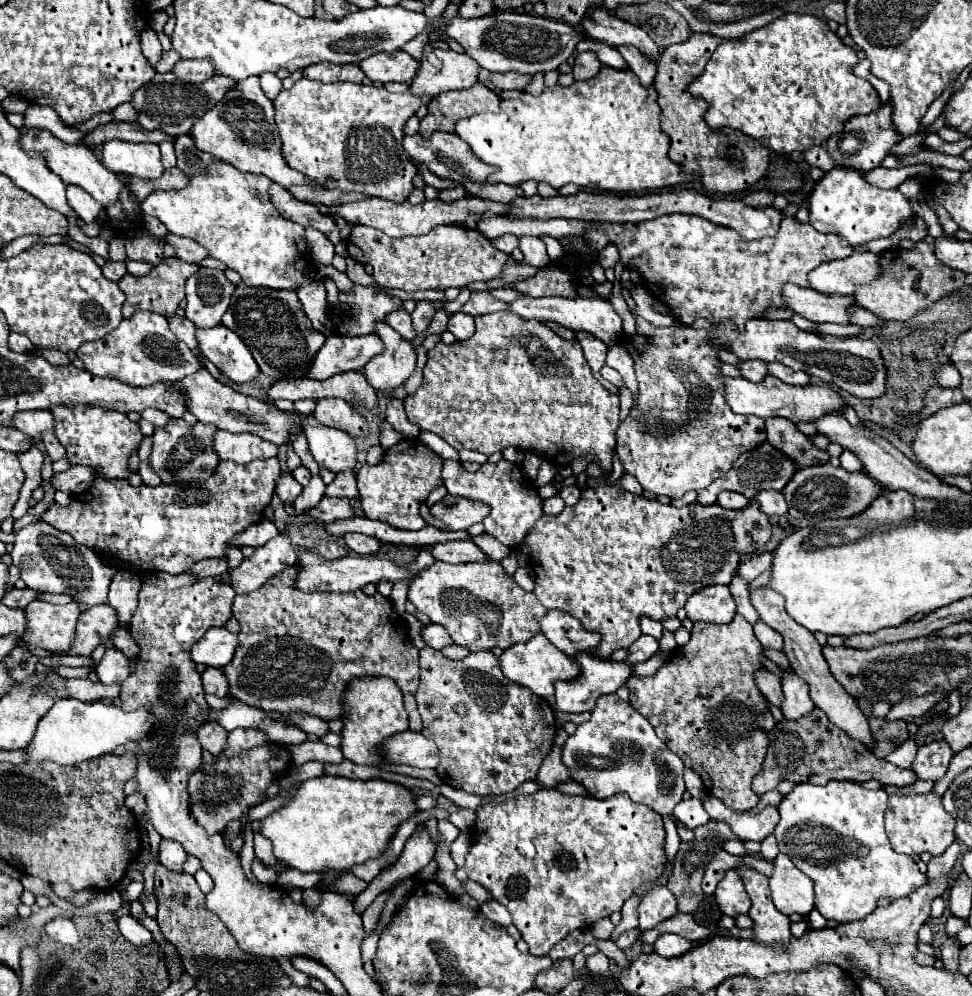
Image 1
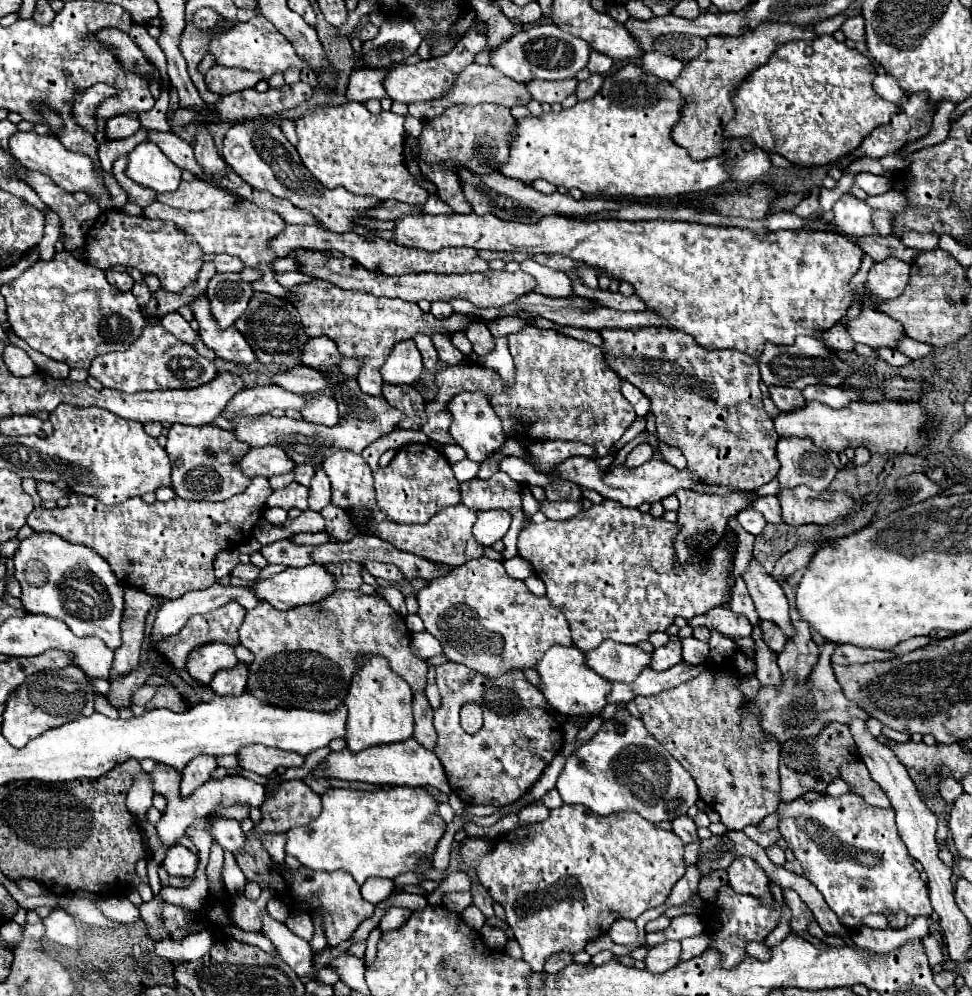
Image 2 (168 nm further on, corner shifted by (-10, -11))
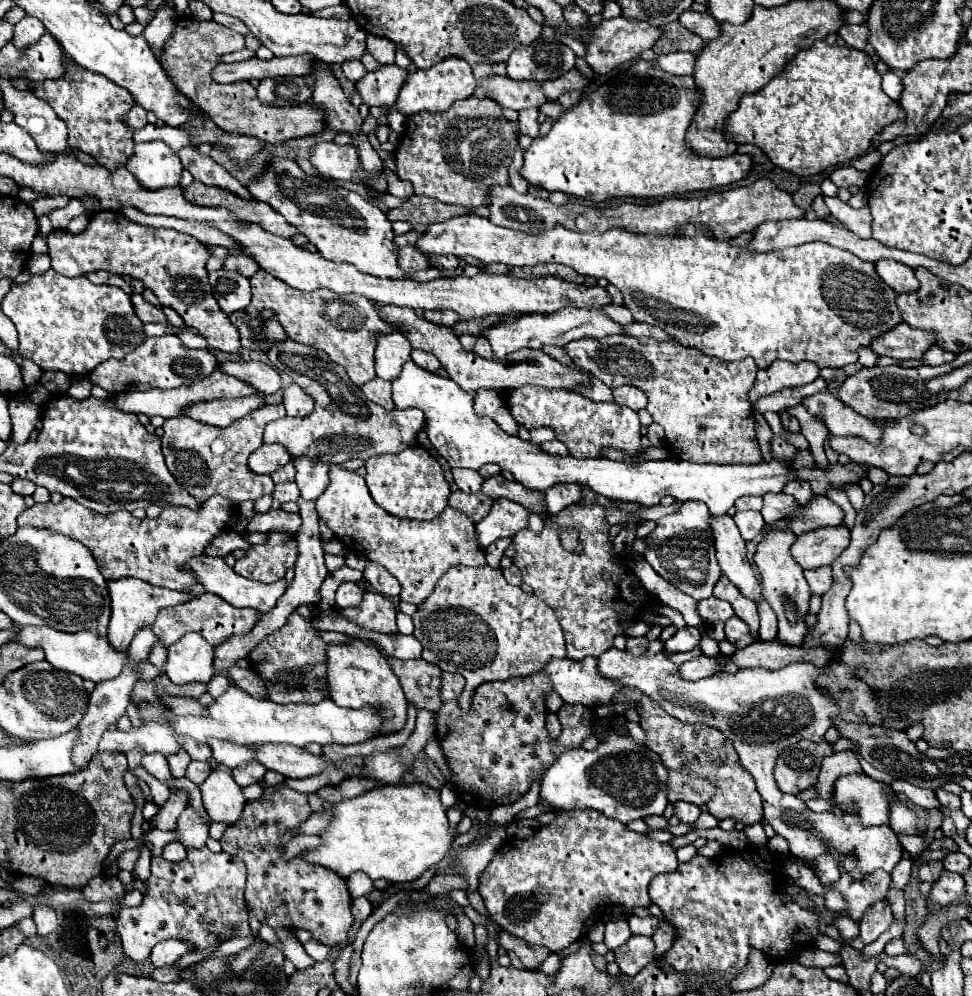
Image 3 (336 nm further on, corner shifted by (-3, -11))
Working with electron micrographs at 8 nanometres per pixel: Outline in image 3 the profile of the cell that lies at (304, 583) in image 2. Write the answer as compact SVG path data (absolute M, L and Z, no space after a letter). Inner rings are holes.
M205 554L193 558L193 560L187 562L183 568L189 570L189 572L197 578L199 584L203 584L205 592L217 594L219 598L223 598L225 602L229 602L231 606L237 606L237 608L245 608L245 606L247 606L247 608L255 608L255 610L259 610L259 612L267 612L267 610L271 610L271 608L277 604L279 596L281 596L281 594L285 592L285 588L287 588L287 580L285 580L285 578L283 578L283 580L277 580L277 582L273 582L273 584L261 584L261 582L255 582L255 580L247 580L247 578L235 574L235 572L223 562L223 558L209 558L209 556L205 556Z

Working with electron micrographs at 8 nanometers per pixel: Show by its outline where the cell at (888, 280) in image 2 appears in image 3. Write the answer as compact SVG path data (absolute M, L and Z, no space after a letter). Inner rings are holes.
M879 260L877 262L877 272L883 278L883 282L887 282L897 294L905 292L911 294L915 290L919 290L919 282L915 278L915 270L895 262L895 260Z

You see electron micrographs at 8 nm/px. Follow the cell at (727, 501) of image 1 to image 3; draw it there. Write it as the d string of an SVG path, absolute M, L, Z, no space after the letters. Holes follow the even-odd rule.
M737 512L733 516L733 520L735 520L743 540L747 540L747 542L751 542L763 530L763 526L765 526L763 516L759 512Z

